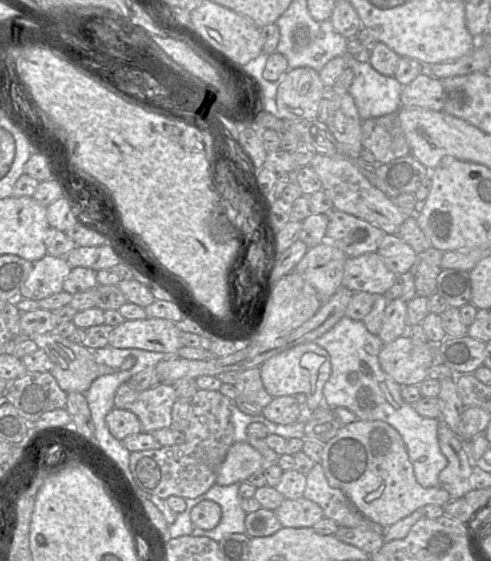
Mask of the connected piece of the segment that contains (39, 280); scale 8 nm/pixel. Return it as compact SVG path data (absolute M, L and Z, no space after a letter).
M46 254L34 262L32 271L20 290L22 298L41 300L63 291L63 283L72 267L66 257Z

